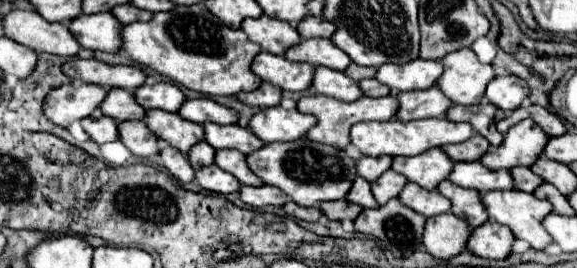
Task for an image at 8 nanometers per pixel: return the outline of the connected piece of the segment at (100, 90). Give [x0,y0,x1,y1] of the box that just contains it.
[43,83,107,127]

